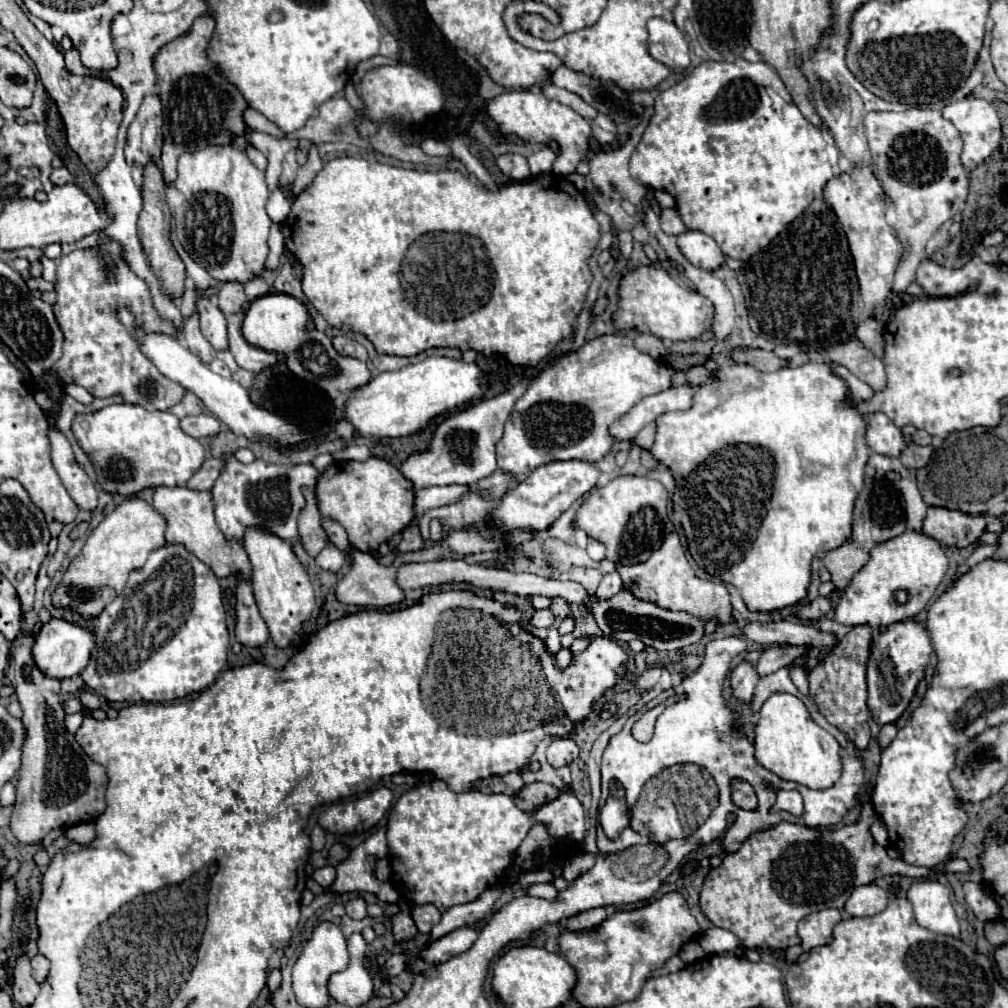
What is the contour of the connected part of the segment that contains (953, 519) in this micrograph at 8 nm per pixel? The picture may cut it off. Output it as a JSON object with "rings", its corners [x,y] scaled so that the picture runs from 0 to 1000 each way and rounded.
{"rings":[[[922,503],[916,529],[938,543],[959,543],[979,525],[979,511],[961,511],[938,503]]]}

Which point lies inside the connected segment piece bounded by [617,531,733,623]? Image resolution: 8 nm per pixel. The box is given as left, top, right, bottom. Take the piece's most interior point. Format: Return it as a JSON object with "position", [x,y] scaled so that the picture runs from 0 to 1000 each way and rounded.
{"position":[661,573]}

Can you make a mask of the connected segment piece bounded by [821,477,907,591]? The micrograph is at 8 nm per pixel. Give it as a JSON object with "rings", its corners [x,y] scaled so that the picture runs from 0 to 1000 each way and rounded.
{"rings":[[[860,473],[856,487],[852,489],[846,505],[846,529],[844,533],[830,545],[818,549],[814,555],[820,566],[824,568],[824,578],[828,580],[828,586],[836,586],[842,580],[842,574],[860,559],[862,547],[866,541],[882,537],[890,531],[894,531],[900,525],[898,505],[896,505],[896,493],[894,487],[888,485],[888,481],[878,473]]]}

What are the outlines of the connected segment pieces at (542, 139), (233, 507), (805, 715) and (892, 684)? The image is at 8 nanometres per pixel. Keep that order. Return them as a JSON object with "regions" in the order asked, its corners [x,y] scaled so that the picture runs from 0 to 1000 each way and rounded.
{"regions":[[[[503,90],[483,102],[483,112],[495,124],[495,130],[499,134],[513,134],[515,138],[525,142],[543,142],[545,138],[551,138],[557,146],[557,154],[551,160],[551,172],[555,174],[568,174],[572,162],[582,150],[582,140],[586,134],[584,122],[566,106],[543,98],[539,92]]],[[[227,453],[223,457],[223,467],[219,469],[219,475],[215,475],[215,479],[209,485],[211,495],[215,499],[213,513],[217,525],[225,533],[233,533],[237,537],[241,535],[243,523],[251,521],[261,521],[283,537],[297,535],[295,511],[297,505],[303,501],[299,483],[311,483],[314,479],[314,473],[316,467],[311,461],[271,461],[257,455],[247,461],[241,461],[233,453]]],[[[769,688],[765,689],[759,699],[755,701],[755,713],[749,723],[749,753],[769,769],[773,769],[779,775],[789,775],[793,779],[799,779],[803,783],[822,783],[836,767],[834,757],[834,741],[826,729],[822,729],[816,719],[812,719],[805,713],[801,701],[797,695],[793,695],[789,689],[783,688]]],[[[908,614],[886,618],[882,622],[876,622],[872,628],[874,630],[866,632],[864,650],[862,650],[862,664],[860,664],[862,693],[860,693],[860,701],[864,705],[866,715],[872,721],[876,721],[880,717],[888,717],[898,707],[902,697],[906,695],[908,684],[916,676],[918,662],[924,656],[926,638],[924,638],[920,624]]]]}

